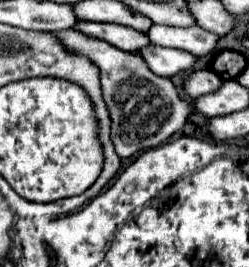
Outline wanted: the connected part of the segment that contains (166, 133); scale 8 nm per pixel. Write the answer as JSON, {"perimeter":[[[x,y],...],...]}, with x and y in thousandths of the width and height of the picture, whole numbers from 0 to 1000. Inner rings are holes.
{"perimeter":[[[233,112],[209,127],[241,150],[265,195],[353,217],[402,262],[410,367],[426,382],[450,457],[442,517],[482,592],[530,592],[554,569],[627,554],[739,472],[771,390],[723,367],[707,322],[675,292],[618,285],[586,255],[586,240],[554,225],[554,210],[522,210],[522,195],[490,195],[426,165],[418,150],[361,150],[361,135],[313,135],[313,120],[297,112]]]}

